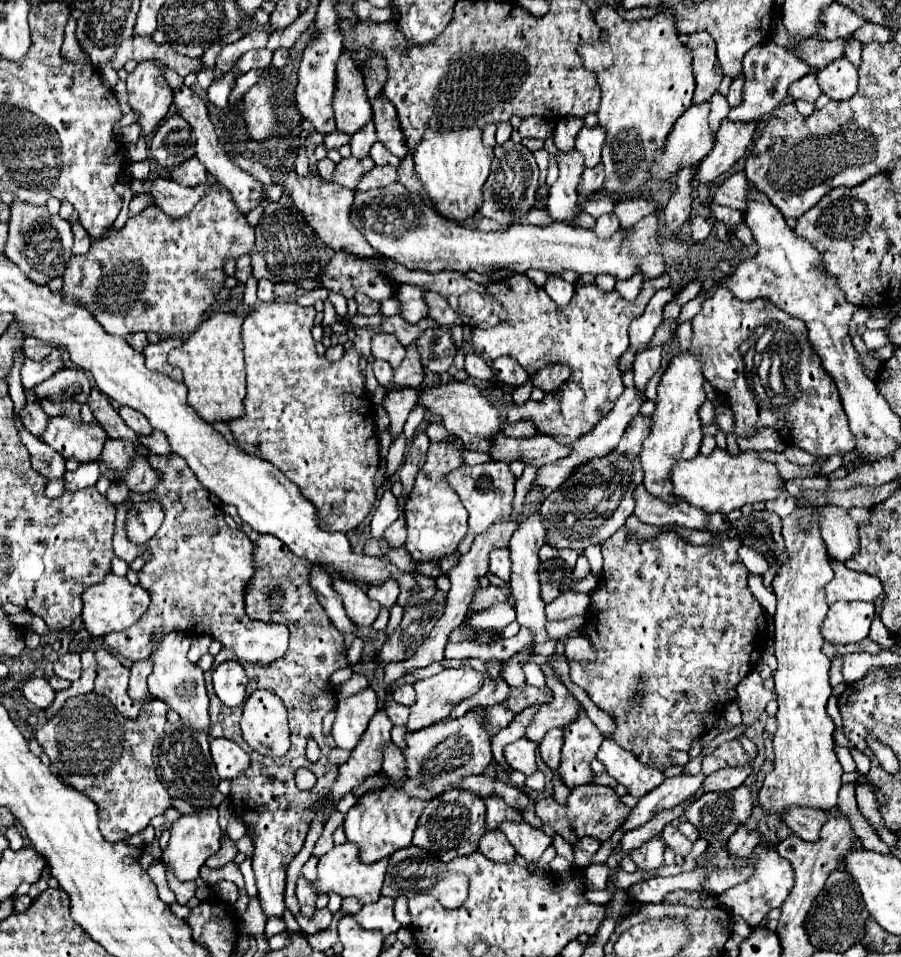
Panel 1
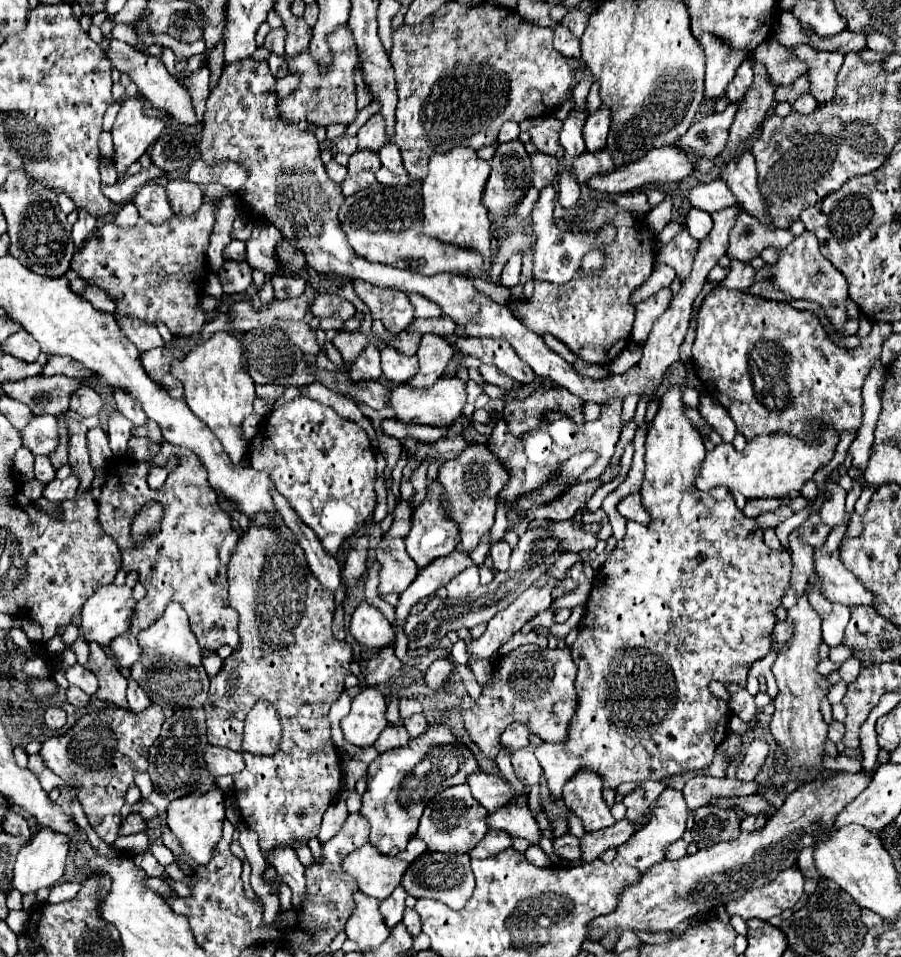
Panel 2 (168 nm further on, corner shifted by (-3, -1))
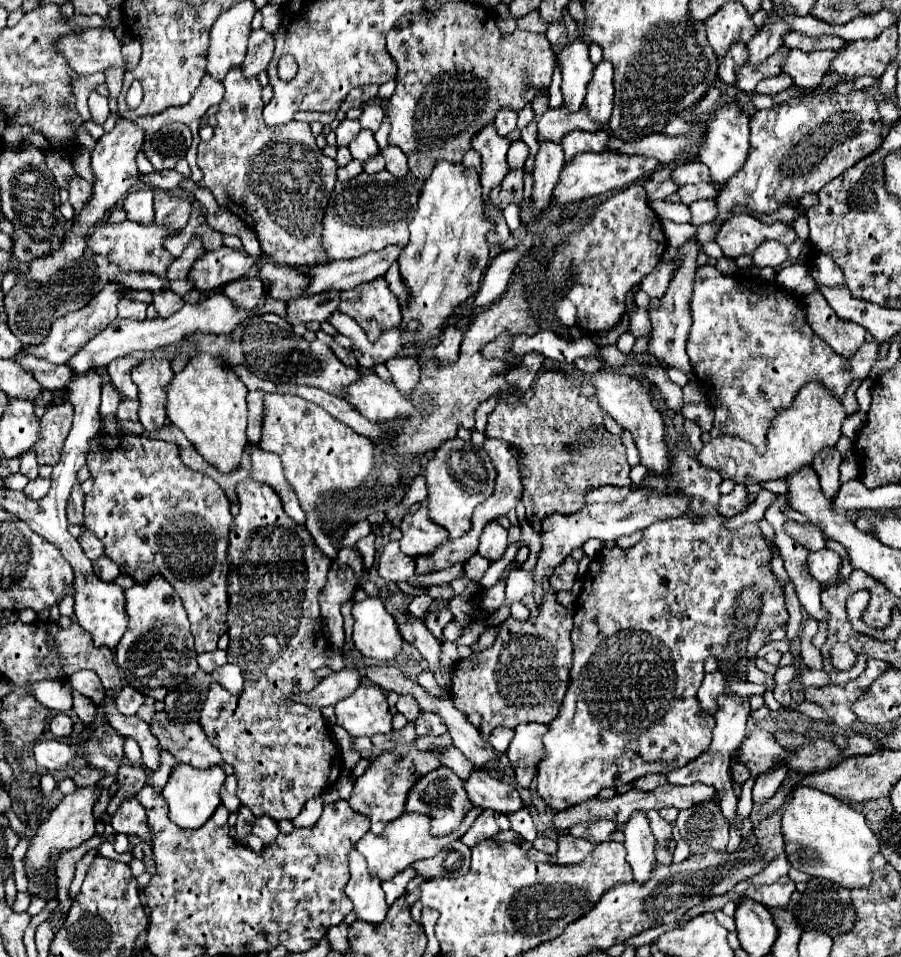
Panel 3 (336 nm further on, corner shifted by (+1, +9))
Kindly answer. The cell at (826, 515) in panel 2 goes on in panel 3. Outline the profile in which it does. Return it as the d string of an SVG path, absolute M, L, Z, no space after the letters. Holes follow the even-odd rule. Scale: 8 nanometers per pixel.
M827 448L825 452L817 454L817 460L813 460L813 470L819 474L821 488L827 498L833 498L839 490L839 464L841 464L841 454L835 448Z

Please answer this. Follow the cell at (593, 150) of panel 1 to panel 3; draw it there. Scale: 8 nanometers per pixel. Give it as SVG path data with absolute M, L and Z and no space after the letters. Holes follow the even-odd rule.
M601 60L593 70L593 80L589 82L585 98L589 116L593 120L603 124L609 122L614 106L614 93L614 68L607 60Z

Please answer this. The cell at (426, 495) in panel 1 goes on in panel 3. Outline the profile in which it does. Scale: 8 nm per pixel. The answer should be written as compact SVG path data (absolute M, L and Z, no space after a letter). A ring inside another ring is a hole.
M419 508L417 512L407 514L399 528L403 532L401 552L411 558L433 552L449 536L445 528L439 528L435 522L431 522L427 508Z

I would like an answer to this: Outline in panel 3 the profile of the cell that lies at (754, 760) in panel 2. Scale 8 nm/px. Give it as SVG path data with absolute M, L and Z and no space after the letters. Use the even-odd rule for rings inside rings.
M733 764L733 768L731 768L731 778L733 778L733 782L745 784L749 776L751 776L751 772L749 772L749 768L745 768L745 764Z

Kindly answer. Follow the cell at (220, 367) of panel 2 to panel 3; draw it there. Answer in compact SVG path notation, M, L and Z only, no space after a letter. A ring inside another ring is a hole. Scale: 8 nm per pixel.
M197 354L183 372L175 374L167 388L165 412L167 420L177 426L193 448L219 472L233 472L239 462L247 440L247 388L245 384L229 370L223 368L223 362L211 354Z

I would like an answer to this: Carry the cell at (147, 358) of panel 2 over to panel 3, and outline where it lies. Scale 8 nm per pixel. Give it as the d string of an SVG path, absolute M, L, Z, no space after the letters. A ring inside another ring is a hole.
M145 358L133 370L133 382L139 388L139 422L145 430L159 430L165 426L165 398L167 386L173 378L171 364L159 358Z

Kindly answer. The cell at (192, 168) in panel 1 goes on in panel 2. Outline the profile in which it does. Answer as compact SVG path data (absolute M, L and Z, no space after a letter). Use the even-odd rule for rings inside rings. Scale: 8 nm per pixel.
M187 178L167 182L167 196L175 214L193 214L203 202L203 188Z

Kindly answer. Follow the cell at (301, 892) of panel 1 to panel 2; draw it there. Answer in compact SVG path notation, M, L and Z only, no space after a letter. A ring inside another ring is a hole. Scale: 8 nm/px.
M289 846L277 848L269 854L267 860L283 876L283 880L291 888L293 906L301 906L301 902L305 902L305 868L299 862L295 850Z

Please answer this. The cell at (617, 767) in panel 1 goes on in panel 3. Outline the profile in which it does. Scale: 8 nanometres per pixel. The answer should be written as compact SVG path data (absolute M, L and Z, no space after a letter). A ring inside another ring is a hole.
M635 812L627 824L625 824L625 850L627 860L633 868L635 882L645 882L651 876L653 864L657 864L655 858L655 836L651 834L647 812Z

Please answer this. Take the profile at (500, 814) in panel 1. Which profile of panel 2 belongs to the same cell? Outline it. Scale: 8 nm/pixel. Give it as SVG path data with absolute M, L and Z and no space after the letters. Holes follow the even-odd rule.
M471 774L467 778L467 784L471 786L471 794L489 810L489 814L499 810L501 806L507 806L515 798L511 786L495 774Z

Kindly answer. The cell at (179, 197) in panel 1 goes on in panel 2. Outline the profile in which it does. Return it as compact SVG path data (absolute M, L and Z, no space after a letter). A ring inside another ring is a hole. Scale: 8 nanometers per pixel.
M155 182L143 184L135 192L133 202L139 208L139 214L151 224L161 224L173 216L173 208L169 206L169 198L161 184L155 184Z

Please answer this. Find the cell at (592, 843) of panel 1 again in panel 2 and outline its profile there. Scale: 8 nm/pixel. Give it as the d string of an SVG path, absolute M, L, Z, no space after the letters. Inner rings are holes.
M565 834L561 838L555 838L553 848L555 848L555 854L559 854L565 860L579 860L581 858L579 838L575 838L573 834Z

